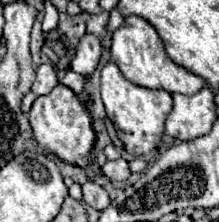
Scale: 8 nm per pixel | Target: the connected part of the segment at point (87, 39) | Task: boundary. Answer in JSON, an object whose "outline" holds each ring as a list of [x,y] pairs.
{"outline":[[[92,33],[82,35],[82,37],[80,37],[80,41],[78,41],[76,55],[74,55],[72,63],[70,63],[72,71],[82,73],[84,77],[86,77],[86,75],[90,75],[90,73],[96,69],[98,61],[100,61],[100,53],[102,53],[100,39],[98,39],[96,35],[92,35]]]}

